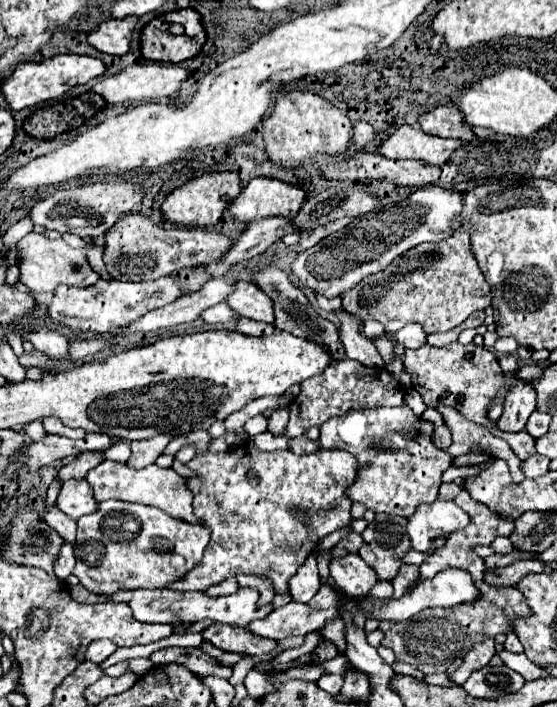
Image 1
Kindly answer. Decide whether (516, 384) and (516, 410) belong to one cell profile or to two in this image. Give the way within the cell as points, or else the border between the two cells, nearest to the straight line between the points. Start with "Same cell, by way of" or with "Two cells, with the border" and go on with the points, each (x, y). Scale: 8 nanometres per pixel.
Same cell, by way of (517, 397)

